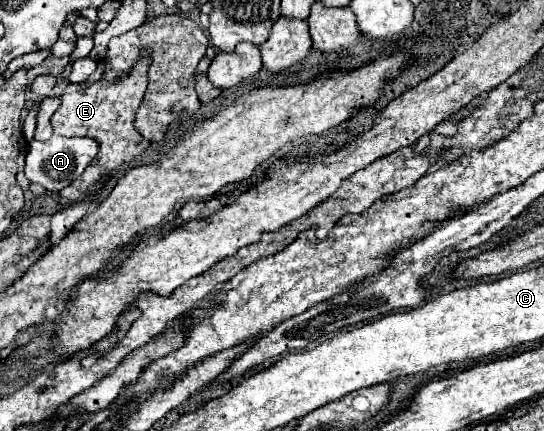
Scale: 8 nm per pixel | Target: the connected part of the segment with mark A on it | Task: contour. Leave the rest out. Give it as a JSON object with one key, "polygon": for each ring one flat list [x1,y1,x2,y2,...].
{"polygon":[[52,135,48,141,30,143,24,173,26,173,28,181,40,183,48,191,62,191,64,187,68,187,74,179,78,179,82,175,82,171,92,163,96,153,98,153,98,143,94,139]]}

